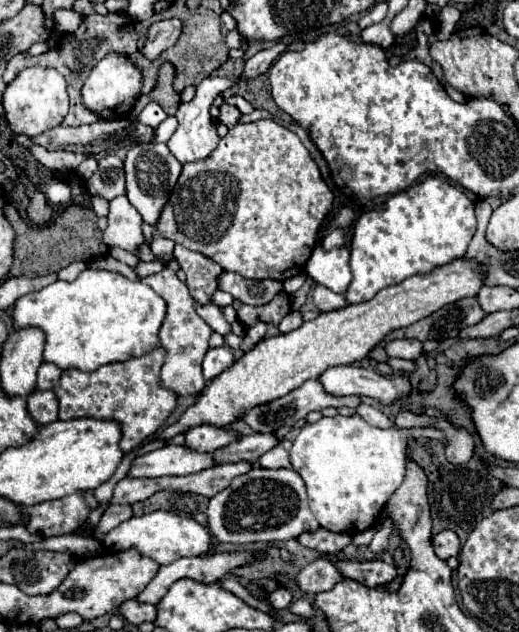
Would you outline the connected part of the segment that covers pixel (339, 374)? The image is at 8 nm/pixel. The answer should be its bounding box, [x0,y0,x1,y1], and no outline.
[320,367,412,405]

